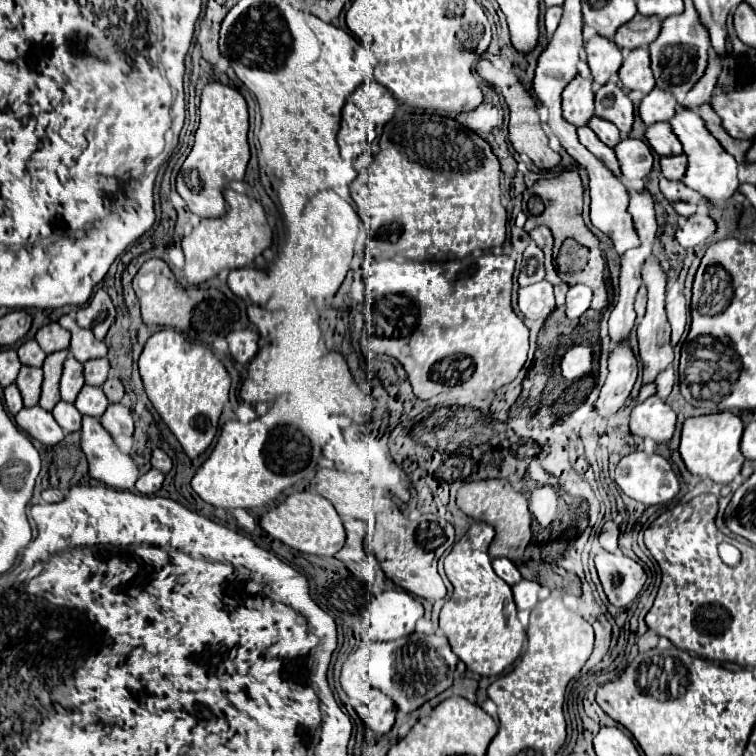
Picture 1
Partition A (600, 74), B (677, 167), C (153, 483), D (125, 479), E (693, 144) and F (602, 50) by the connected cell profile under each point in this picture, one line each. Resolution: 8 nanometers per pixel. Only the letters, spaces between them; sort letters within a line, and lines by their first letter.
A F
B
C
D
E

